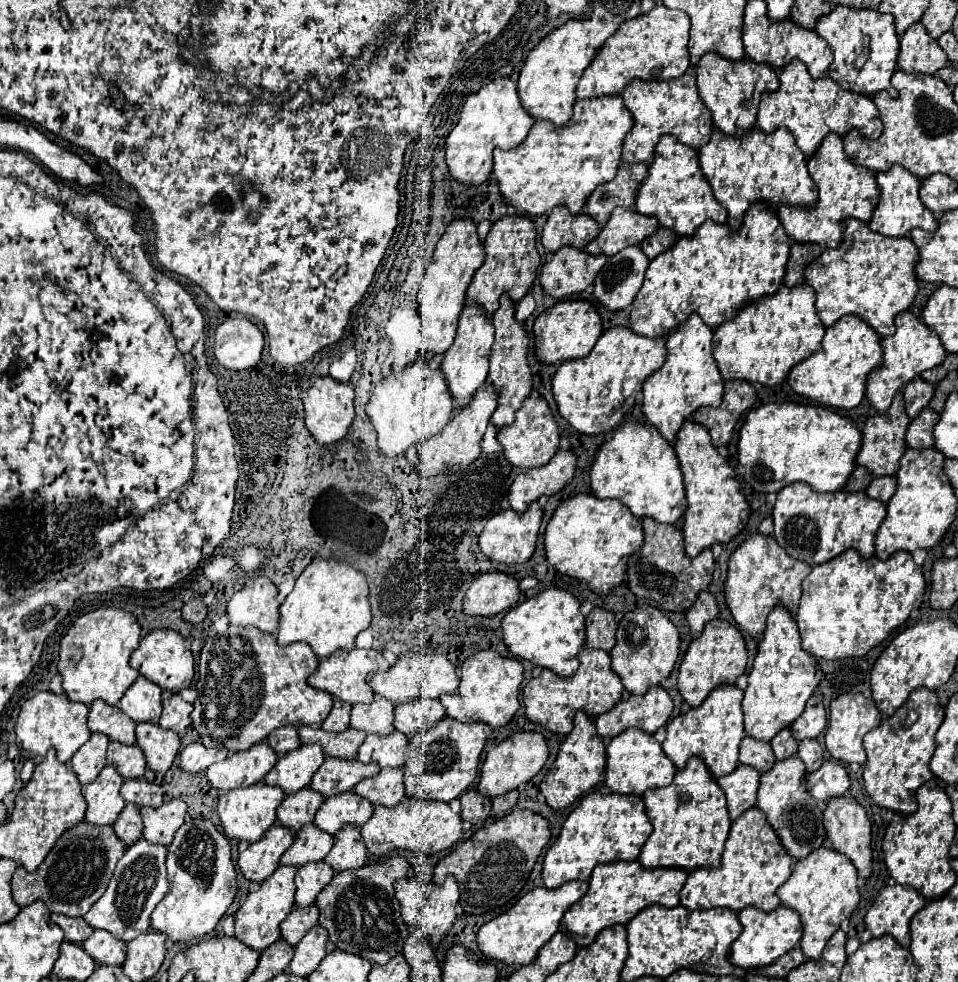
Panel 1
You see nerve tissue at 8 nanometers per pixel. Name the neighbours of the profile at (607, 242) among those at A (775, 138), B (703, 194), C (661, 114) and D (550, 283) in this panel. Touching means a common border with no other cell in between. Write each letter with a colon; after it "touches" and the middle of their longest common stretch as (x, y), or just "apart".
A: apart
B: touches (647, 216)
C: apart
D: touches (594, 256)

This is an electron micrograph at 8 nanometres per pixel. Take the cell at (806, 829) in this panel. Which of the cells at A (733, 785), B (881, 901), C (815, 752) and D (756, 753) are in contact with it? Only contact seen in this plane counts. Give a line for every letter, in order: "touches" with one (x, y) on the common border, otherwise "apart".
A: touches (757, 789)
B: apart
C: touches (802, 762)
D: touches (769, 769)

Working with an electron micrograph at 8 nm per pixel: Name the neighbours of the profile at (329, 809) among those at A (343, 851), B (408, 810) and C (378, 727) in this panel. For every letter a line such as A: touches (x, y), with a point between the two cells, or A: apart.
A: touches (346, 827)
B: touches (368, 819)
C: apart

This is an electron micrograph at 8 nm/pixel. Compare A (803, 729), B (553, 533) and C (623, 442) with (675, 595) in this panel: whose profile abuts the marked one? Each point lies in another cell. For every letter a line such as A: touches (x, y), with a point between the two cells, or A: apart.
A: apart
B: touches (636, 551)
C: touches (657, 521)

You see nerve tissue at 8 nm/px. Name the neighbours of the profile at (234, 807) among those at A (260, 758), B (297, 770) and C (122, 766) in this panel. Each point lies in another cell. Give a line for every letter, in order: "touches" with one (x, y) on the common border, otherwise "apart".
A: touches (241, 787)
B: touches (274, 786)
C: apart

